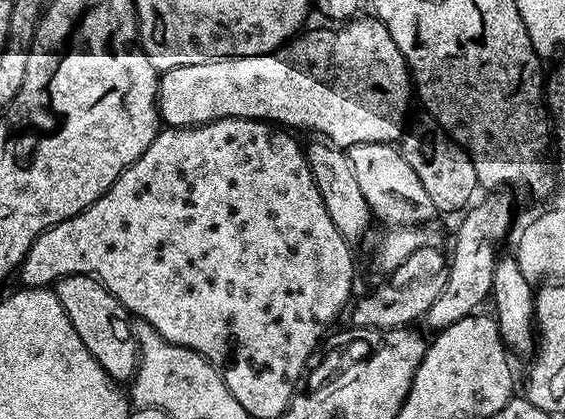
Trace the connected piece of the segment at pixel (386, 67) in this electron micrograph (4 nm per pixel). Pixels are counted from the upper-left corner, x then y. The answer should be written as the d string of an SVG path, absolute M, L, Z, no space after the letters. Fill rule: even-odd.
M354 17L342 22L336 31L336 26L325 25L322 31L313 31L310 35L298 34L289 40L284 47L278 47L276 51L266 55L252 55L251 57L235 57L234 59L216 59L215 61L203 61L203 65L183 65L160 76L157 86L157 109L159 119L165 127L195 127L199 123L210 123L216 119L231 117L243 117L244 119L263 119L274 125L280 125L285 129L302 127L305 131L314 131L314 136L328 141L335 147L347 149L351 145L360 143L392 143L396 144L406 130L405 114L409 111L409 95L411 99L411 76L409 66L405 64L403 53L399 53L399 45L395 45L395 37L387 33L387 25L383 25L376 17Z

